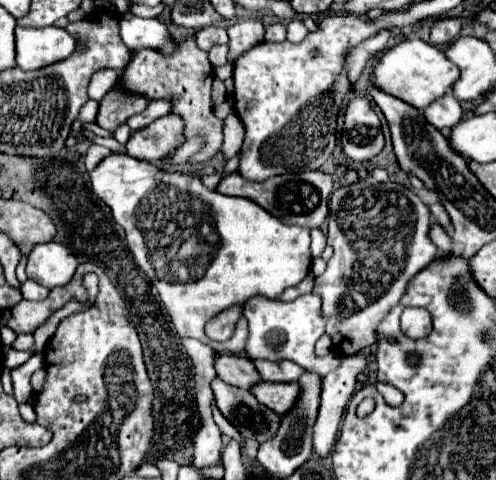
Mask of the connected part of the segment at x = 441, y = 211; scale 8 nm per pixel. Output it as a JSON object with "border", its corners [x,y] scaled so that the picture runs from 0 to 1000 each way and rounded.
{"border":[[[875,423],[875,427],[867,427],[867,440],[871,440],[871,448],[875,448],[875,460],[887,465],[887,469],[899,477],[903,490],[911,490],[911,465],[907,465],[907,452],[903,452],[899,435],[895,435],[887,423]]]}

